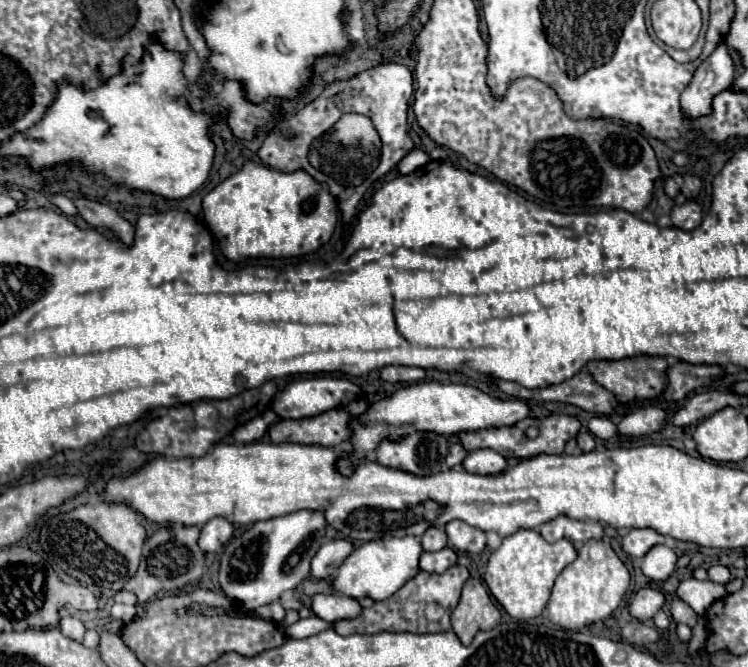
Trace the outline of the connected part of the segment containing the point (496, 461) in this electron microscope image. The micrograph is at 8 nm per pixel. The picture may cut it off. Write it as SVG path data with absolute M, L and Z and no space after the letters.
M492 449L472 451L462 463L462 469L476 475L498 475L498 471L506 471L506 467L508 467L506 459Z

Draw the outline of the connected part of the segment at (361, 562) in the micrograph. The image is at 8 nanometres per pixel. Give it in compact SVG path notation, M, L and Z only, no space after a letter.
M390 537L390 539L368 541L362 547L354 549L344 559L338 575L332 581L332 589L352 599L362 599L368 595L372 595L374 601L388 599L390 595L394 595L394 591L398 591L410 577L414 577L420 571L418 567L420 553L422 553L422 547L416 537L402 537L402 539Z

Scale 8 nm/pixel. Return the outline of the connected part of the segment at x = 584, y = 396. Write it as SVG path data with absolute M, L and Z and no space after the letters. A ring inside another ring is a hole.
M582 369L576 373L572 379L566 379L558 385L550 385L544 389L526 389L518 383L508 383L508 381L496 381L498 389L510 397L516 399L536 399L536 401L562 401L562 403L572 403L576 407L582 407L592 413L622 413L622 405L614 399L612 393L608 393L604 387L594 383L590 373Z

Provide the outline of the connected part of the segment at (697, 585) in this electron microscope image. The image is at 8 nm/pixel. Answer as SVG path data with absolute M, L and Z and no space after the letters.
M690 577L678 585L676 595L686 601L698 615L702 615L716 599L722 599L726 595L726 587L714 581L698 581Z

